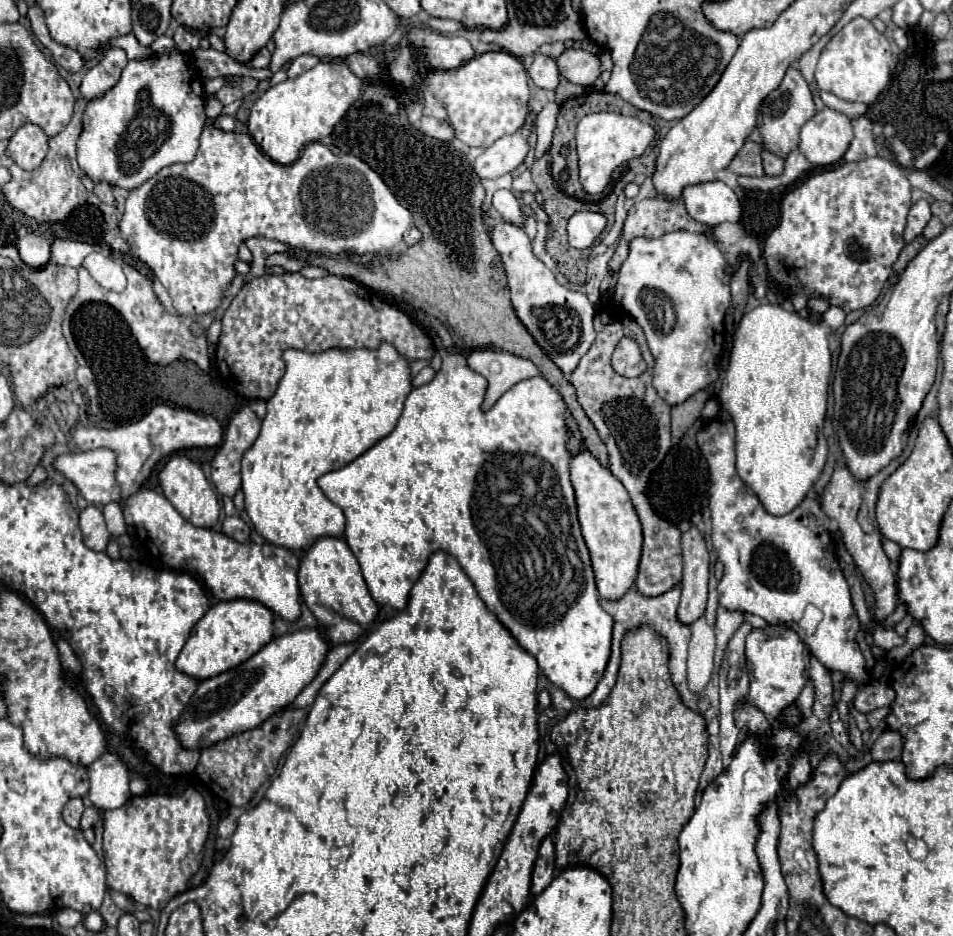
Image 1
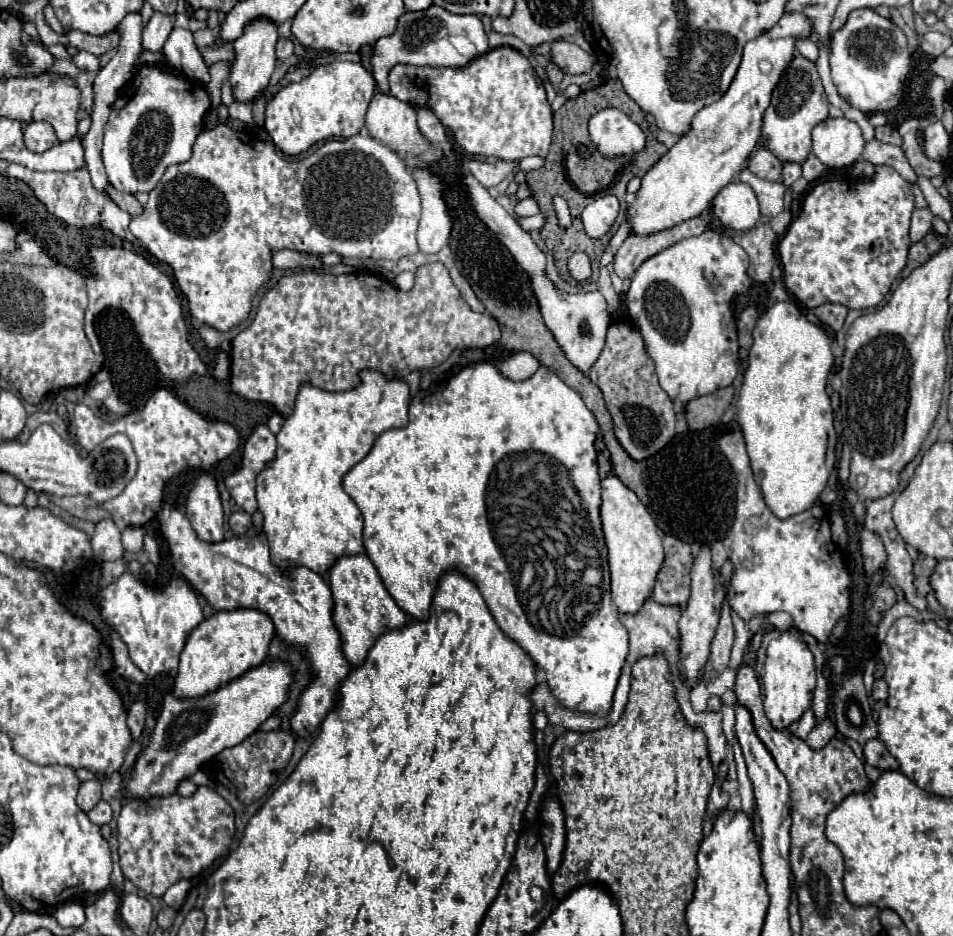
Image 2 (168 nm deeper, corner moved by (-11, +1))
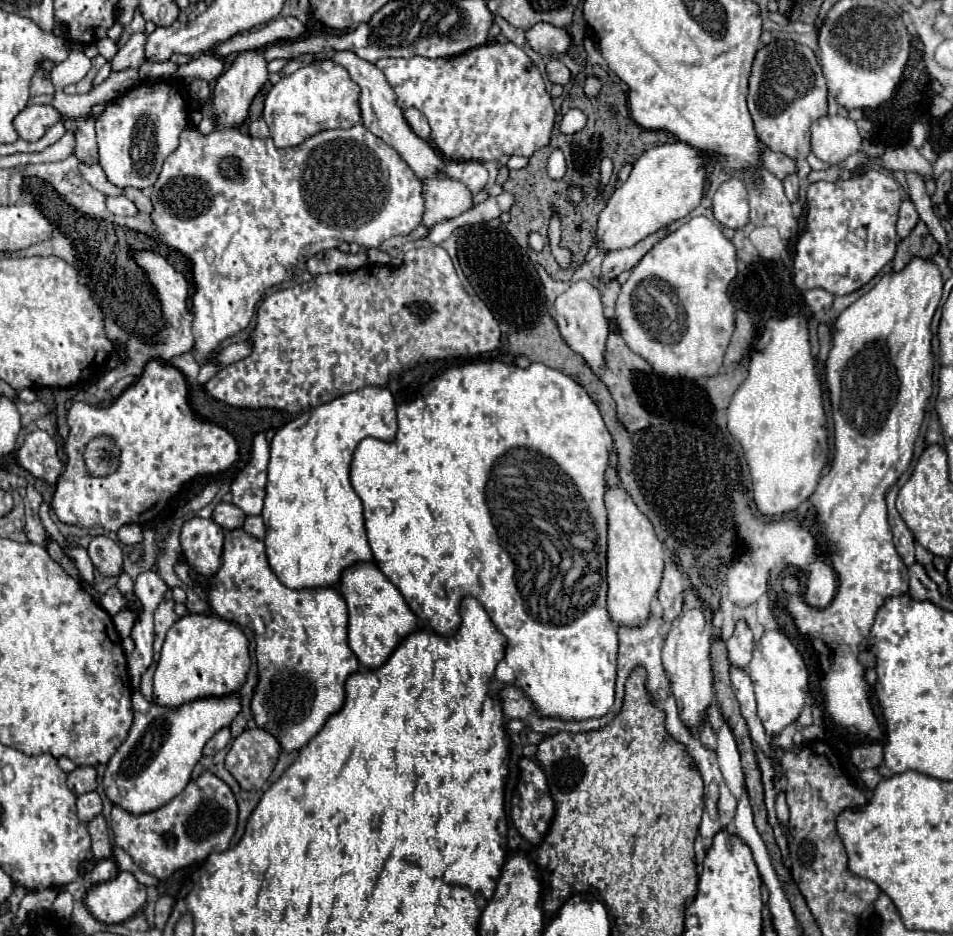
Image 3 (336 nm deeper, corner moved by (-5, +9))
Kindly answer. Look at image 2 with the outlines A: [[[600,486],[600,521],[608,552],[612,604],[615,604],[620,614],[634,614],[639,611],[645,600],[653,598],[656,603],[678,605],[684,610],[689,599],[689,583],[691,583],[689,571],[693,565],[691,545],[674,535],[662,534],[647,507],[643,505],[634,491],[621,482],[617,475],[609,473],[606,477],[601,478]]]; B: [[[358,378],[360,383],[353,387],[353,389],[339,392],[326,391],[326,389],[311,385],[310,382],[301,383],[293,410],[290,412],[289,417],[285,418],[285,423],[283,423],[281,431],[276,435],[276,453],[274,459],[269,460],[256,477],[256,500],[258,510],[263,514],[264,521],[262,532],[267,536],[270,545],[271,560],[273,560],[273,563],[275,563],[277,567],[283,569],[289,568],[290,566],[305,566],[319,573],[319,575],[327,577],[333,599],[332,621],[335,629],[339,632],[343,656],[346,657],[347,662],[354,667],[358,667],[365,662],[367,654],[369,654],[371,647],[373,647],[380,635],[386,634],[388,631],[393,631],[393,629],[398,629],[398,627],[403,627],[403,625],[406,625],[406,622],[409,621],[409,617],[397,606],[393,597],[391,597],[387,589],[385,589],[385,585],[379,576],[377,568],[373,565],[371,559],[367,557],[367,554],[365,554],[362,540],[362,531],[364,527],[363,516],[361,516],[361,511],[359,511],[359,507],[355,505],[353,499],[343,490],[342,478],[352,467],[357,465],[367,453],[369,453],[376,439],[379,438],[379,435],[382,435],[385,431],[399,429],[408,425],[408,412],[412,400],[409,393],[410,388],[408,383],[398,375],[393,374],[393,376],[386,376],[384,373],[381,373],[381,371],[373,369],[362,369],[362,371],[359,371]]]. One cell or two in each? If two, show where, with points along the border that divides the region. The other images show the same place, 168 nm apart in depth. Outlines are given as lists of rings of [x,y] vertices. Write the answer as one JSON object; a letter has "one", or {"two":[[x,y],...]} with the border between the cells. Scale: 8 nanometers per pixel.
{"A":{"two":[[662,534],[663,560],[655,575],[651,592],[652,597]]},"B":{"two":[[364,554],[362,552],[342,554],[327,569],[325,575]]}}

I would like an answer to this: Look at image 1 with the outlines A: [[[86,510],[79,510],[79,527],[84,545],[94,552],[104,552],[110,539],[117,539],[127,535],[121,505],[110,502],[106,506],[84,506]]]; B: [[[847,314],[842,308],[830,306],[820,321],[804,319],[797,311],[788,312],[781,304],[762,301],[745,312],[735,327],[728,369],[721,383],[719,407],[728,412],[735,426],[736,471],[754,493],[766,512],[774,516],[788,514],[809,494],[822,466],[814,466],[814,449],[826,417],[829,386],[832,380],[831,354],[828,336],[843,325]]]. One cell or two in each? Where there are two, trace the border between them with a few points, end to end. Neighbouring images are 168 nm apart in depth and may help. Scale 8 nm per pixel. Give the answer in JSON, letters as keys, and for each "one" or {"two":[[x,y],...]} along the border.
{"A":{"two":[[101,507],[107,530],[112,537]]},"B":"one"}

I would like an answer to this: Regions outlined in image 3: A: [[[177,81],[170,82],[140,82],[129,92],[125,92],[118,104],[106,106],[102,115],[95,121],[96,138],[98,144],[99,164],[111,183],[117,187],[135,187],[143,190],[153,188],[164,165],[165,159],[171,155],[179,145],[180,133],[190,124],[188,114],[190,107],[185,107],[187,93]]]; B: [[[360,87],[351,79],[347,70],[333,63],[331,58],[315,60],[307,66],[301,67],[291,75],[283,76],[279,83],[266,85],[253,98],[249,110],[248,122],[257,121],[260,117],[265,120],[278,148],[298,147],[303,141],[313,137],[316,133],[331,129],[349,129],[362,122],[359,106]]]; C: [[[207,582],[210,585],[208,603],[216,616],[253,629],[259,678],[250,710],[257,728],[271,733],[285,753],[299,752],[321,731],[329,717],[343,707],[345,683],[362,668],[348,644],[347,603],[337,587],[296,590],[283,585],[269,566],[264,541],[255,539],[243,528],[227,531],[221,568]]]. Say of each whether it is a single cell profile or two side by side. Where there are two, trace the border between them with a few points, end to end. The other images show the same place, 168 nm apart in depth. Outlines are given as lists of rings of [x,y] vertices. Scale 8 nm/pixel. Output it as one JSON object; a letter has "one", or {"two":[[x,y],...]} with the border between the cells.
{"A":"one","B":{"two":[[269,85],[263,101],[262,116]]},"C":"one"}

